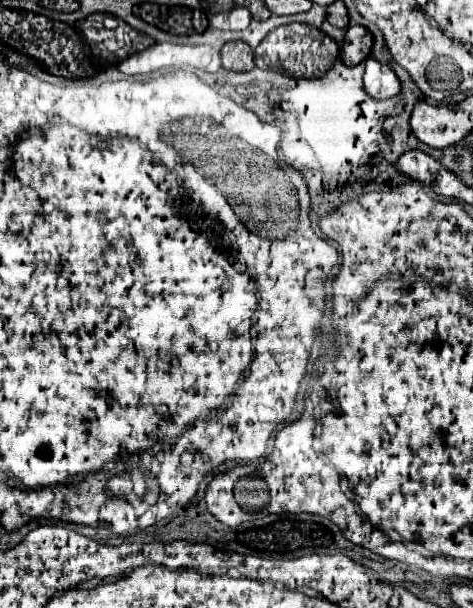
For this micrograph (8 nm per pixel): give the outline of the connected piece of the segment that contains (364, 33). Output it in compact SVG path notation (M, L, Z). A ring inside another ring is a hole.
M353 25L347 29L343 45L341 45L341 61L347 67L353 67L357 63L361 63L373 45L373 37L369 33L369 29L361 27L361 25Z

